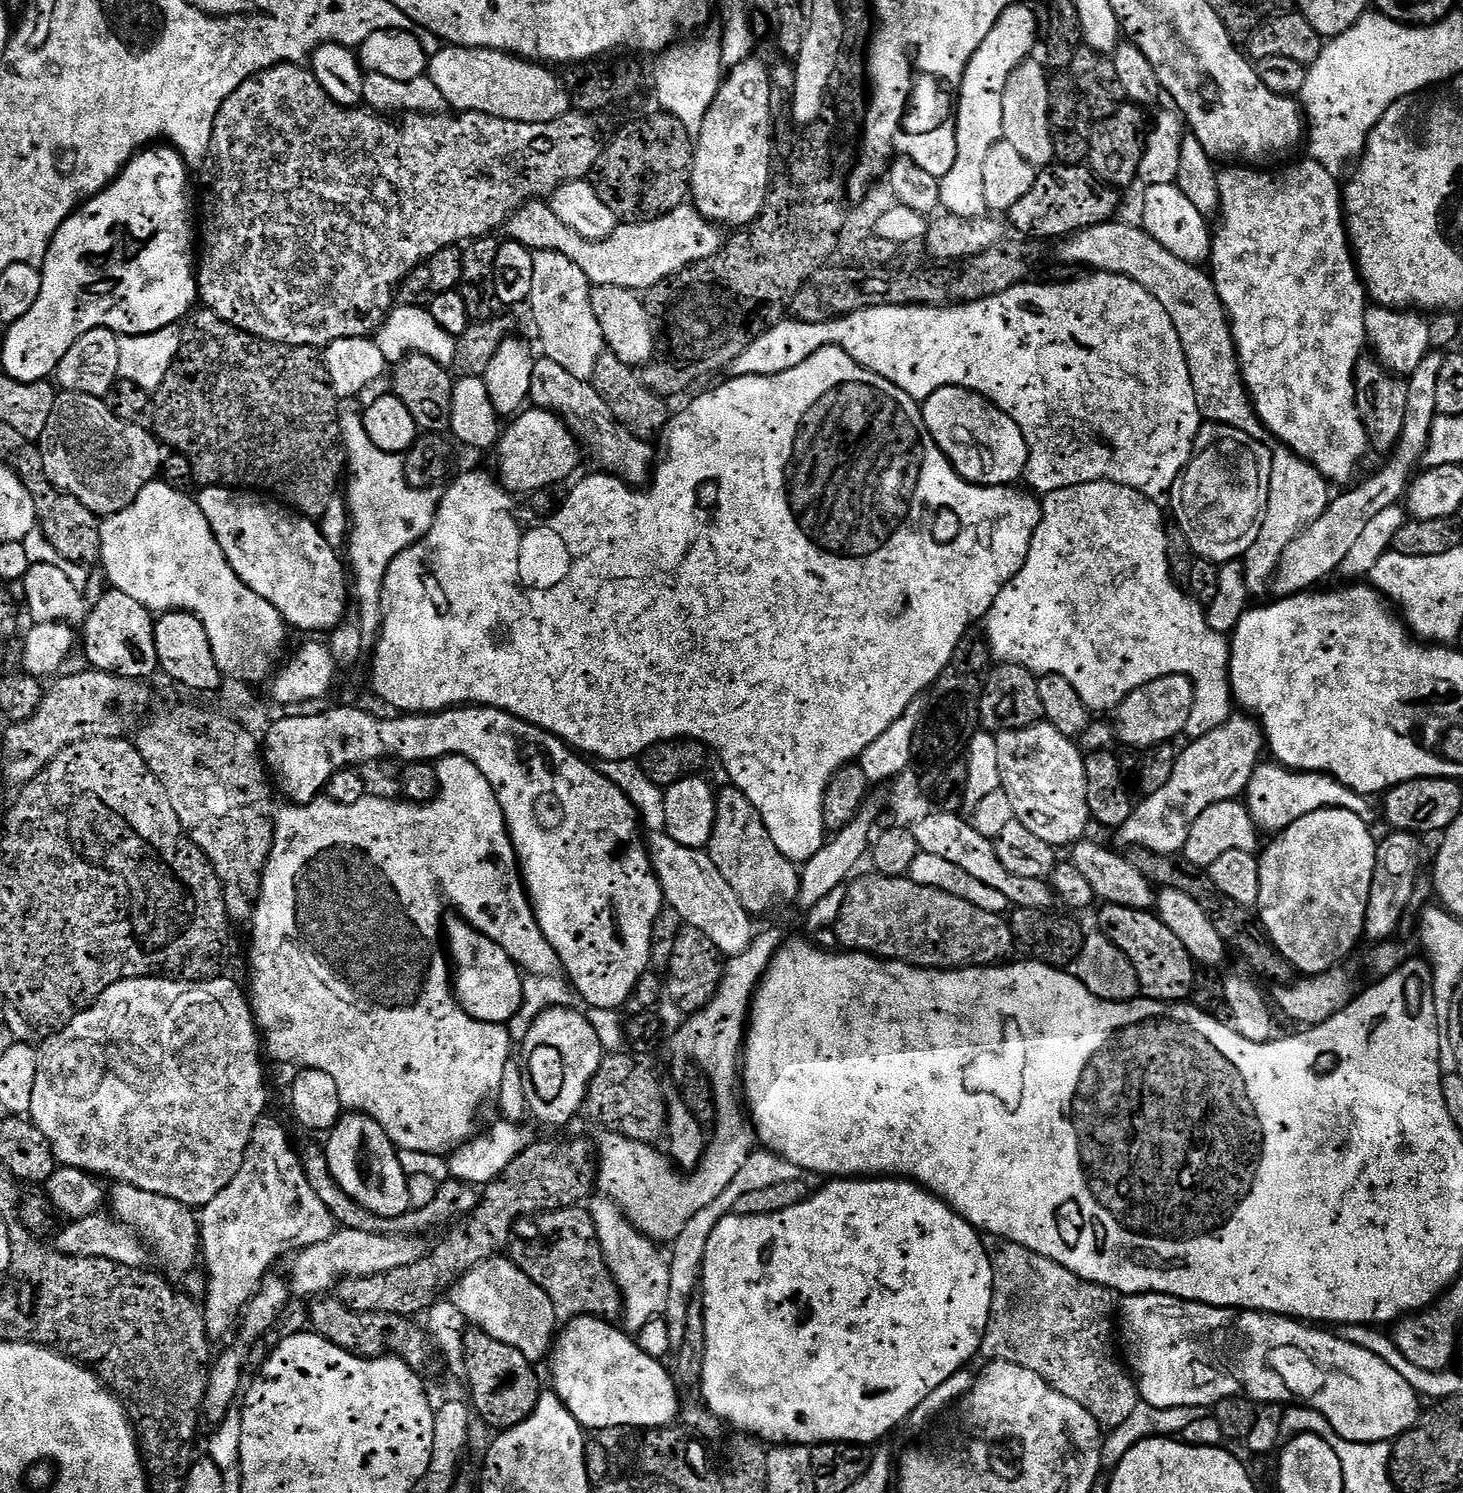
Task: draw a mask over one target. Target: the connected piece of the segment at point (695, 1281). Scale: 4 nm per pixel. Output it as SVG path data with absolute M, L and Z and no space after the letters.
M753 1150L750 1158L746 1158L742 1170L731 1179L729 1186L723 1191L710 1206L700 1210L698 1214L691 1218L690 1222L683 1227L682 1234L670 1244L670 1255L668 1265L670 1266L670 1298L666 1298L666 1310L662 1319L670 1326L670 1346L673 1350L678 1350L686 1334L687 1315L689 1306L694 1303L695 1292L697 1295L700 1284L700 1277L706 1258L706 1242L710 1242L710 1234L714 1234L714 1226L722 1222L722 1218L731 1216L734 1213L734 1205L738 1203L738 1198L750 1194L753 1190L763 1190L765 1186L775 1186L777 1182L794 1182L801 1179L802 1173L794 1162L786 1162L786 1158L779 1156L777 1152L767 1150Z

